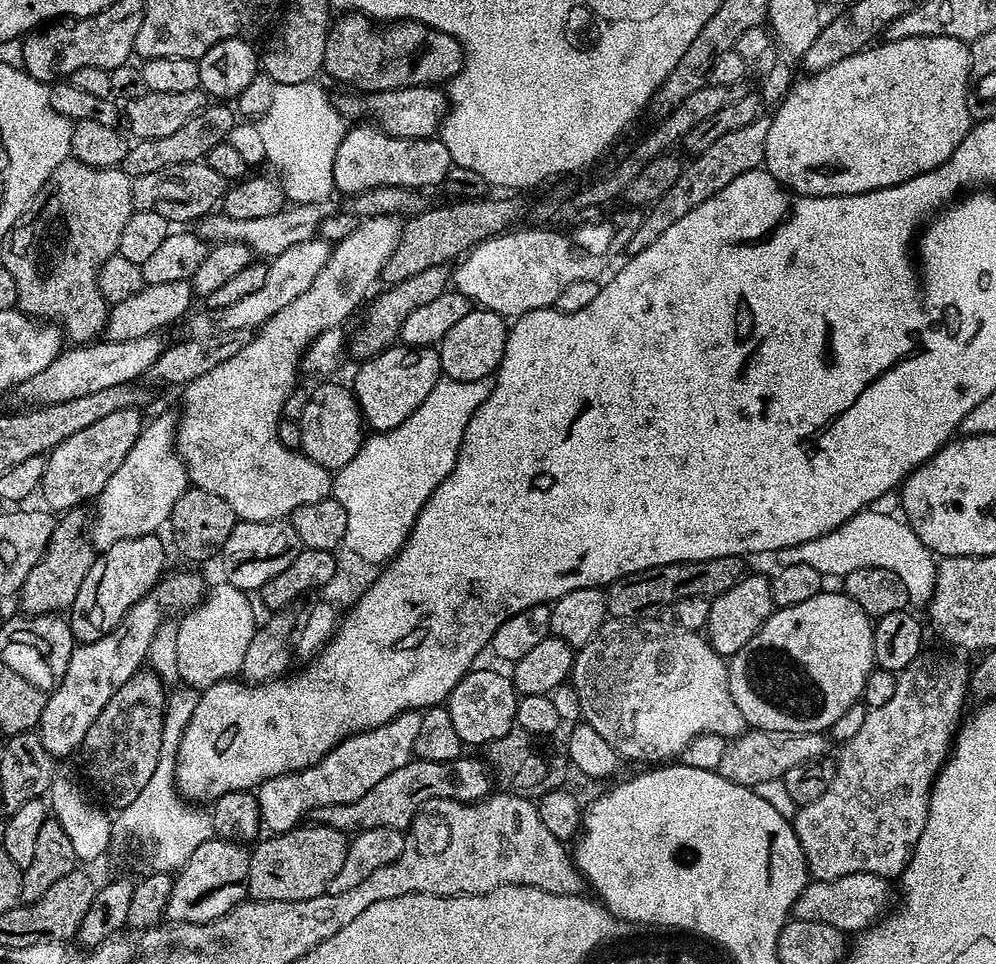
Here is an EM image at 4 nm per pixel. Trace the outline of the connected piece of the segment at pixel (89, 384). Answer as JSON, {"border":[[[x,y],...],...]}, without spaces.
{"border":[[[159,335],[143,336],[133,340],[104,338],[99,342],[65,347],[54,358],[54,362],[46,366],[46,370],[38,370],[34,378],[26,378],[26,382],[17,384],[14,395],[20,400],[25,400],[25,405],[39,406],[54,402],[70,402],[70,398],[82,398],[82,394],[98,394],[98,390],[107,390],[110,386],[122,386],[139,381],[164,351],[166,344],[160,339]]]}

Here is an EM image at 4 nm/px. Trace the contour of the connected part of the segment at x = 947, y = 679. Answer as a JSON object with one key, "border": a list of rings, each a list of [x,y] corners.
{"border":[[[916,656],[909,668],[897,675],[890,702],[867,709],[858,734],[842,744],[840,756],[835,757],[836,773],[830,786],[826,786],[826,794],[797,809],[793,828],[813,879],[833,880],[846,874],[899,878],[904,873],[918,838],[922,838],[932,786],[950,755],[954,733],[962,720],[960,711],[964,708],[964,698],[970,694],[969,665],[964,665],[959,660],[961,657],[956,656]]]}

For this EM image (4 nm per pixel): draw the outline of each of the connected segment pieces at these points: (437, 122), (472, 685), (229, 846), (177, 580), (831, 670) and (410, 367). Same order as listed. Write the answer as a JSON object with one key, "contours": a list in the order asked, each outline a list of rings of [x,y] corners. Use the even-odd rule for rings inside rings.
{"contours":[[[[423,84],[409,88],[395,88],[381,92],[344,90],[334,103],[338,114],[348,122],[374,122],[388,136],[398,139],[425,140],[435,137],[448,112],[448,97],[439,87]],[[365,116],[365,118],[363,118]]],[[[473,667],[472,671],[466,673],[454,686],[449,694],[446,707],[450,714],[450,723],[454,731],[458,733],[461,745],[480,744],[486,746],[502,734],[513,731],[516,723],[516,701],[518,693],[513,686],[511,679],[492,668]]],[[[215,838],[202,843],[184,868],[175,873],[166,913],[173,924],[205,924],[241,903],[248,896],[249,849],[235,840]]],[[[180,572],[177,576],[170,576],[161,579],[143,600],[139,600],[113,632],[107,632],[89,644],[77,643],[73,647],[66,674],[50,694],[50,702],[46,702],[46,710],[42,710],[38,725],[42,746],[46,746],[53,758],[68,756],[75,748],[77,751],[83,745],[86,730],[94,726],[94,718],[102,714],[102,706],[110,702],[114,690],[141,671],[148,658],[150,642],[154,642],[154,634],[165,623],[164,608],[181,608],[181,613],[187,614],[204,599],[206,583],[198,573]]],[[[822,590],[814,598],[806,598],[806,602],[798,602],[798,606],[776,608],[767,622],[754,634],[754,638],[750,638],[750,642],[746,642],[746,646],[742,646],[742,650],[738,650],[738,654],[731,657],[728,664],[730,694],[734,698],[738,710],[742,710],[745,725],[770,730],[771,732],[824,732],[831,729],[832,724],[837,722],[838,718],[841,718],[851,704],[857,703],[863,697],[866,678],[872,673],[874,667],[872,659],[873,621],[864,613],[862,606],[858,606],[858,602],[854,602],[850,597],[845,596],[843,591],[828,591]]],[[[402,343],[385,348],[371,360],[363,361],[359,367],[356,377],[350,380],[350,387],[356,394],[365,425],[373,433],[394,430],[402,425],[425,402],[430,390],[442,377],[440,353],[435,347],[409,348]]]]}

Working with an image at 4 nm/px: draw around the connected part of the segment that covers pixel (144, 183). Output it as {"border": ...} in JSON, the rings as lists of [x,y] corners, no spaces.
{"border":[[[207,162],[166,166],[166,170],[154,170],[151,174],[132,177],[132,206],[135,211],[150,210],[150,214],[162,214],[169,222],[193,220],[199,222],[221,203],[226,191],[222,174],[210,170]]]}

